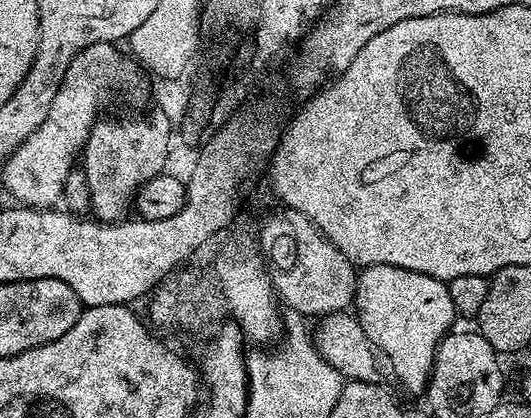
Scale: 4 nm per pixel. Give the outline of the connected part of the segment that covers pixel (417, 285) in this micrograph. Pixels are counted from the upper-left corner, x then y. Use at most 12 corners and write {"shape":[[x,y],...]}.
{"shape":[[358,272],[353,307],[403,390],[425,393],[455,327],[449,283]]}

